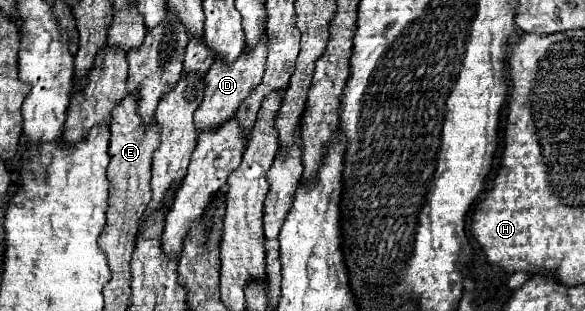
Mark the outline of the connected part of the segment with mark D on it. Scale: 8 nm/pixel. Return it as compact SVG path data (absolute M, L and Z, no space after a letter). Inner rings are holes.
M262 33L262 45L258 45L258 49L254 49L254 53L246 53L246 49L244 49L242 57L238 57L238 61L234 61L234 65L218 65L218 61L214 61L204 77L204 81L206 81L204 101L198 107L198 111L194 113L196 129L198 131L216 129L226 119L230 119L236 113L236 109L240 107L240 103L260 83L262 73L264 73L264 65L266 65L266 33Z

